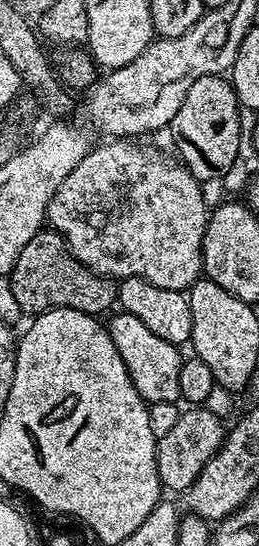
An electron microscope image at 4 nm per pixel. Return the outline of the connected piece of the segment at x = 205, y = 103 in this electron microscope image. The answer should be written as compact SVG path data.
M211 75L190 85L190 93L186 93L186 101L182 101L170 125L170 132L172 131L172 139L176 142L175 154L193 177L201 181L223 180L224 174L238 156L241 110L236 90L227 78Z

